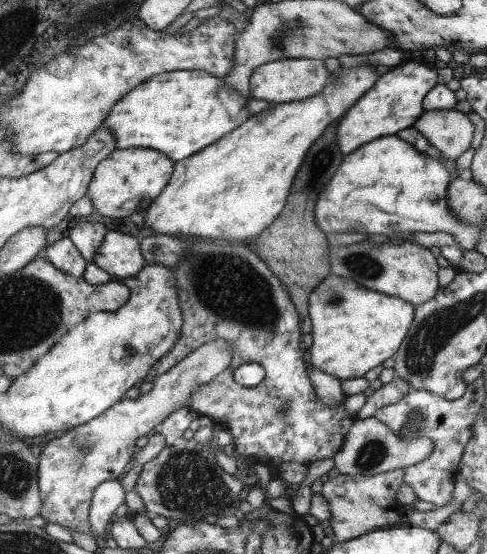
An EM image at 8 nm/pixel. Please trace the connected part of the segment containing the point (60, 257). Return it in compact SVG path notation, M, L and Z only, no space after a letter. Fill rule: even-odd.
M69 237L50 242L43 250L42 255L62 271L77 278L83 277L87 260Z

